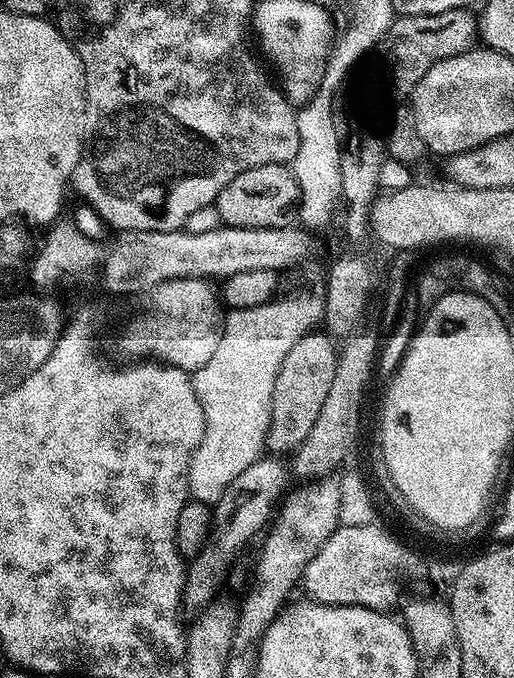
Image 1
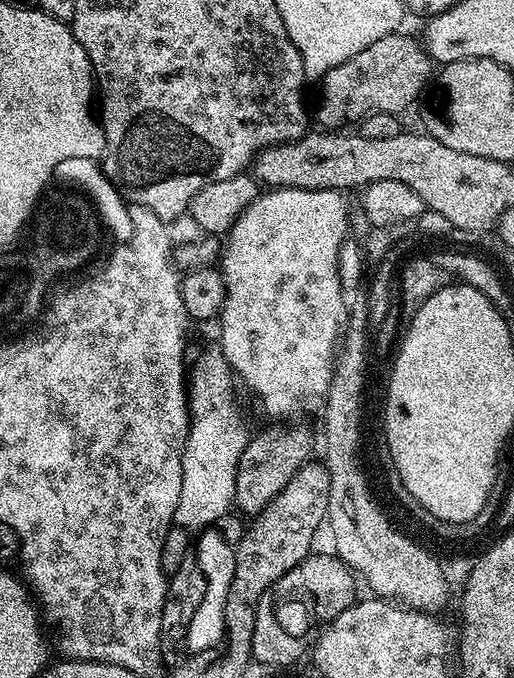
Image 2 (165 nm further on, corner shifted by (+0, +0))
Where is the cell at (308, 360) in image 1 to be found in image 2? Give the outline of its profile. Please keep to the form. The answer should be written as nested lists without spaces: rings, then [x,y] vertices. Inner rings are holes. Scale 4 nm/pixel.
[[[268,428],[249,439],[236,475],[235,507],[241,508],[248,518],[255,518],[282,494],[282,490],[294,478],[301,464],[309,459],[310,432],[304,428]]]

